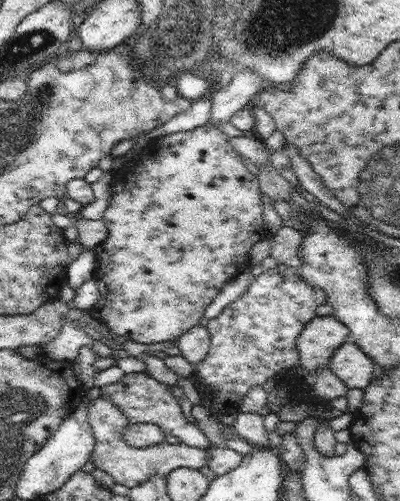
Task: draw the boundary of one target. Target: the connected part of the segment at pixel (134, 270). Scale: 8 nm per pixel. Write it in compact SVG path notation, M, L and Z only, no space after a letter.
M204 123L192 130L175 132L152 139L139 153L130 158L113 174L112 200L103 215L108 234L102 245L95 247L98 253L98 270L94 275L100 291L100 298L93 306L92 315L100 319L114 334L124 336L128 341L137 343L154 344L155 342L168 342L178 339L186 334L193 326L198 325L198 320L204 316L206 308L218 296L225 284L232 282L240 273L250 268L250 249L263 239L272 237L262 219L261 189L257 176L251 174L240 155L229 143L229 137L218 127Z

